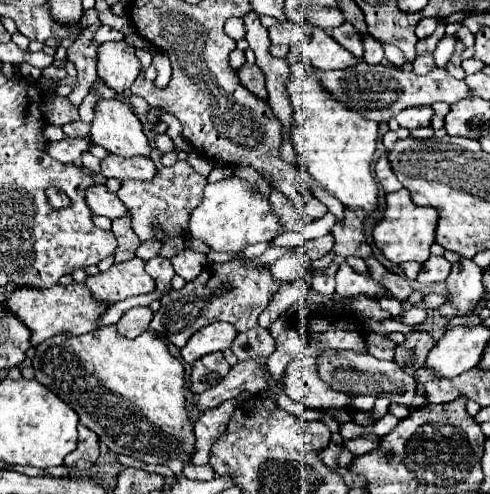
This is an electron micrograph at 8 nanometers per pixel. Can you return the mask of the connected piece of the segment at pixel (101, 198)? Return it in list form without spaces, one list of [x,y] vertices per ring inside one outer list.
[[[91,185],[91,189],[87,189],[87,207],[93,215],[105,215],[109,219],[117,219],[127,211],[119,197],[107,191],[105,185]]]

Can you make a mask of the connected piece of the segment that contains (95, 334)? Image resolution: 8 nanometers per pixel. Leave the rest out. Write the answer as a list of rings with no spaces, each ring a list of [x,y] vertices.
[[[109,325],[77,337],[67,333],[55,335],[37,347],[33,369],[35,379],[71,405],[71,409],[79,415],[79,423],[97,433],[99,441],[113,453],[125,453],[143,463],[167,465],[175,475],[181,475],[183,467],[191,463],[195,453],[195,423],[187,409],[185,369],[179,359],[169,353],[167,345],[159,337],[151,335],[151,331],[145,331],[135,339],[127,339],[117,335],[115,327]]]

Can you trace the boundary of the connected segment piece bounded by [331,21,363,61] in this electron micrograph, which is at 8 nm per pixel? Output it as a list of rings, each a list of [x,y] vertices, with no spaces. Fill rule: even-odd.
[[[345,21],[345,23],[339,25],[339,27],[335,27],[335,29],[331,31],[331,37],[333,37],[339,45],[343,45],[349,53],[353,53],[359,61],[363,59],[363,39],[361,39],[359,31],[357,31],[349,21]]]

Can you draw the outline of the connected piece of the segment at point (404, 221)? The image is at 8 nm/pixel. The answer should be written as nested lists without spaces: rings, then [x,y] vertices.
[[[407,189],[389,193],[385,203],[387,209],[381,223],[373,227],[375,245],[391,263],[405,263],[405,261],[425,263],[429,259],[429,247],[435,241],[435,223],[439,223],[439,213],[435,213],[435,209],[431,207],[415,205]]]

